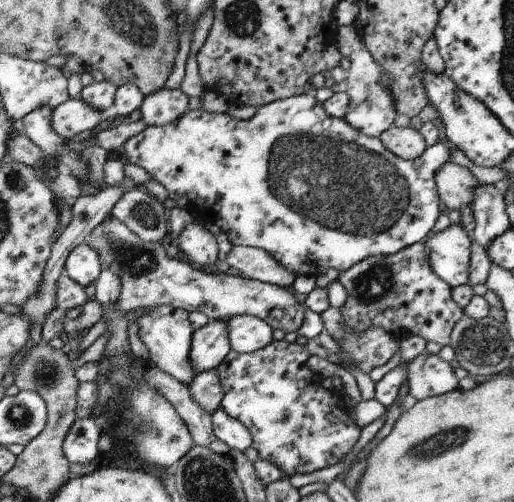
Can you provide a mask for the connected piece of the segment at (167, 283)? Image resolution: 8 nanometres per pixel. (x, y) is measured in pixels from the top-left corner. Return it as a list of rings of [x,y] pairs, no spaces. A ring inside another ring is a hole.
[[[112,215],[90,232],[85,242],[101,256],[101,265],[115,273],[121,281],[117,308],[126,313],[142,308],[171,305],[187,312],[202,311],[210,321],[226,320],[242,314],[258,316],[273,329],[298,331],[304,323],[306,306],[285,288],[276,284],[245,278],[225,267],[218,273],[208,273],[180,260],[168,257],[163,242],[143,242],[125,223]]]

